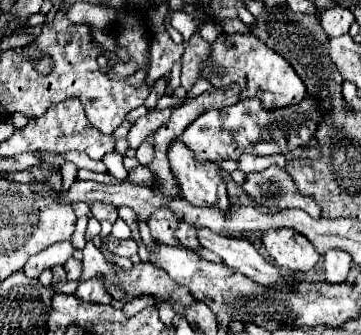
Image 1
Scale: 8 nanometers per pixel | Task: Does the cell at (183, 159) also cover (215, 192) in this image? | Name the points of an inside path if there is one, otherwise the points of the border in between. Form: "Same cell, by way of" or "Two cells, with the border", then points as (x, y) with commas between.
Same cell, by way of (187, 171), (213, 190)

